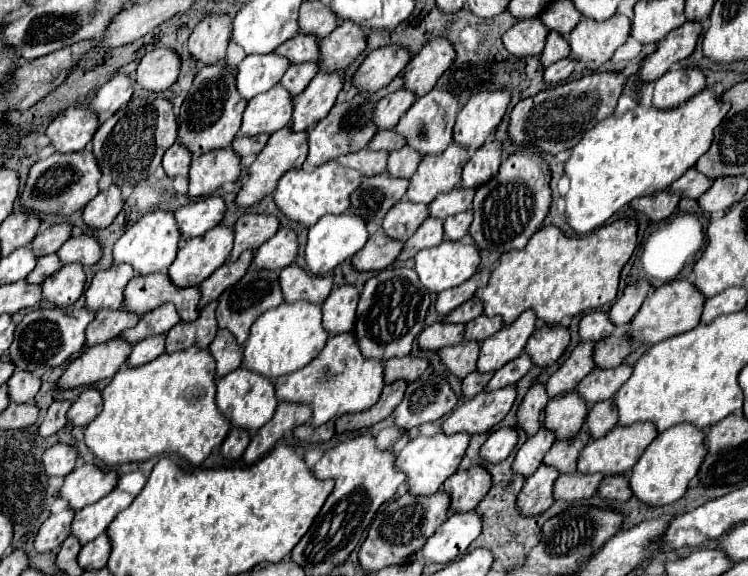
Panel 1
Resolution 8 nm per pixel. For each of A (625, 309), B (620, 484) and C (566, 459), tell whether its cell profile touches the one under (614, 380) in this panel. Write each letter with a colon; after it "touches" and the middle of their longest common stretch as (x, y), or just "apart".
A: apart
B: apart
C: apart

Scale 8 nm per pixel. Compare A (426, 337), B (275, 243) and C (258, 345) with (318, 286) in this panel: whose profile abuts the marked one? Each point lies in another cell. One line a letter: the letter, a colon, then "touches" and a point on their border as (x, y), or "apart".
A: apart
B: touches (285, 266)
C: touches (302, 300)

